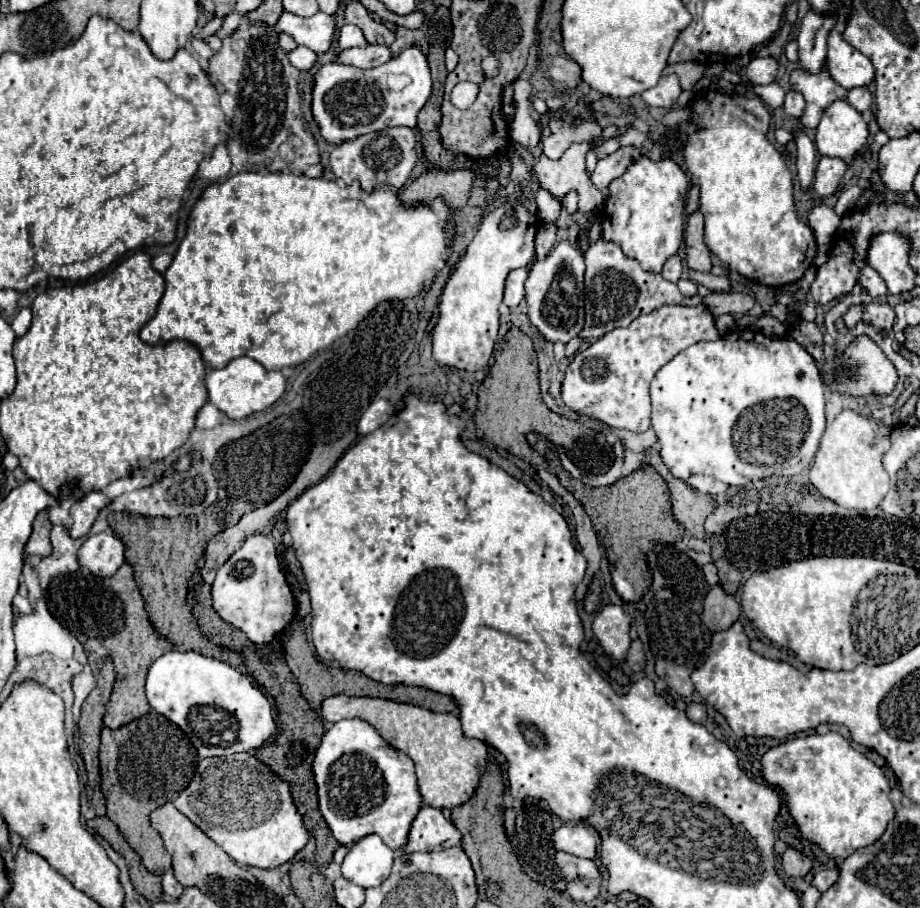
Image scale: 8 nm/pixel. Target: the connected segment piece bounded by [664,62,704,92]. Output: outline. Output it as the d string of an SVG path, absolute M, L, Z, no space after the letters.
M678 62L678 64L668 64L664 68L666 74L678 74L680 78L680 86L688 92L694 90L694 86L698 84L698 80L702 78L704 74L704 66L700 62Z

